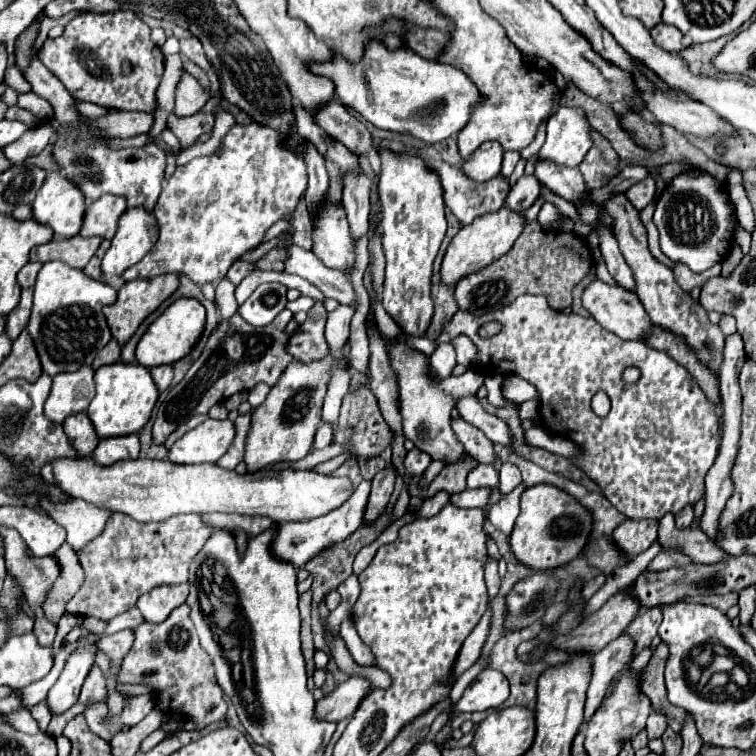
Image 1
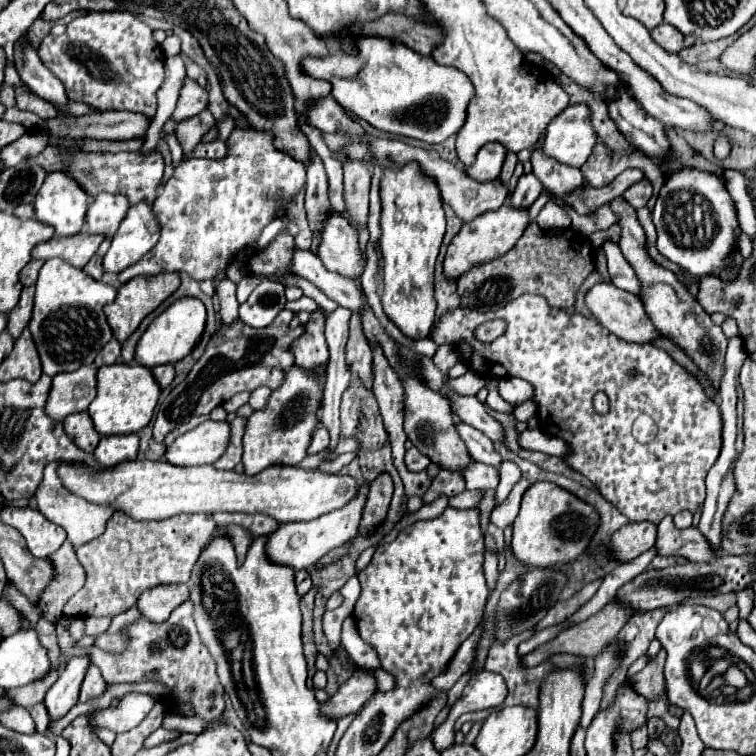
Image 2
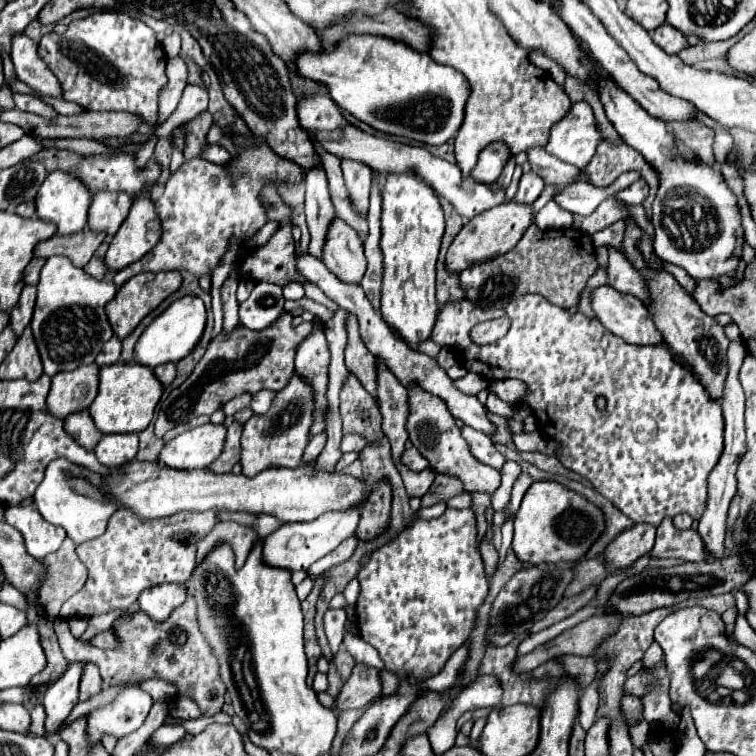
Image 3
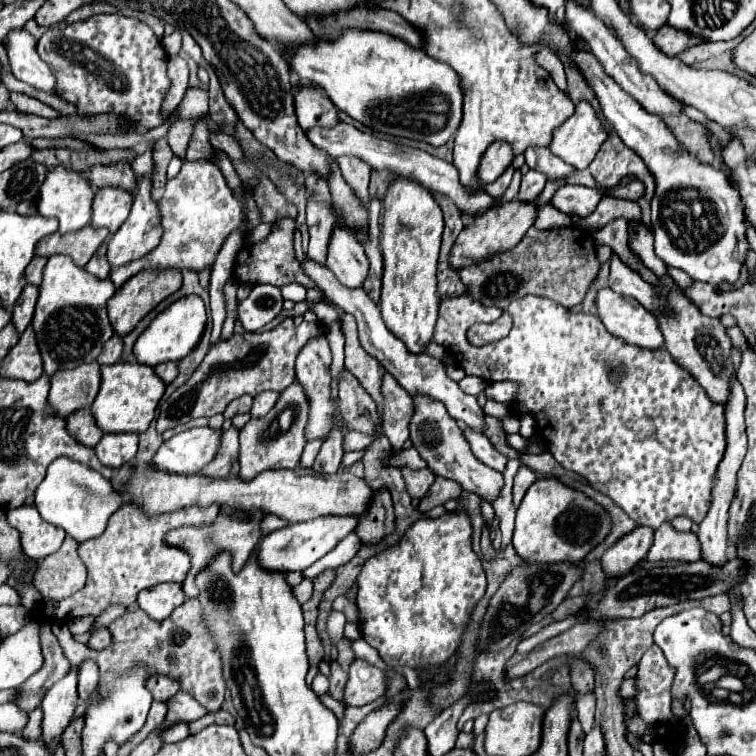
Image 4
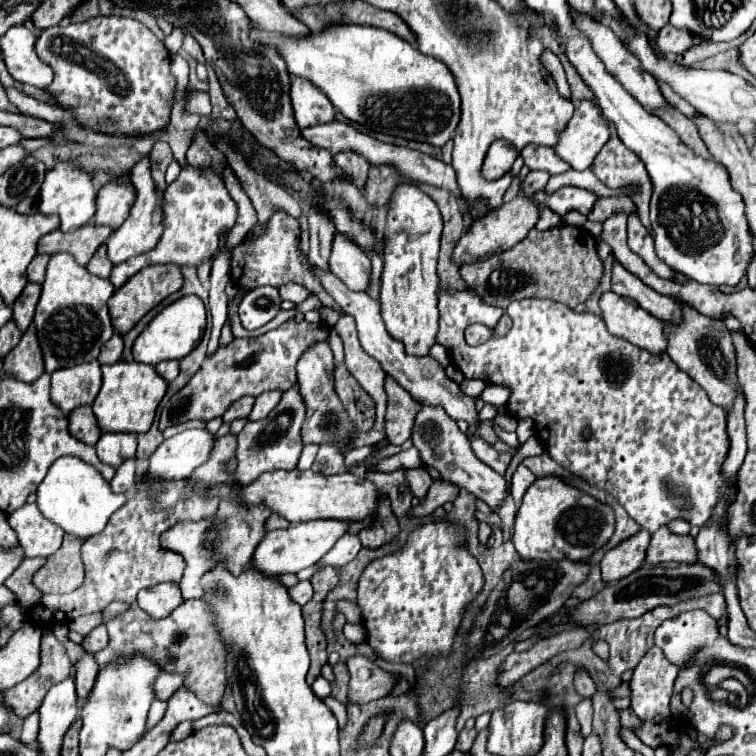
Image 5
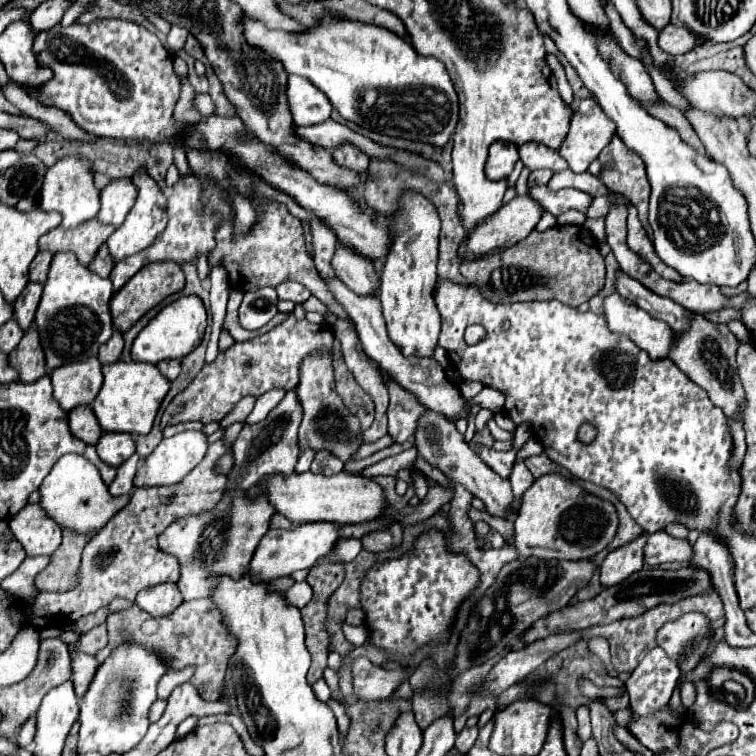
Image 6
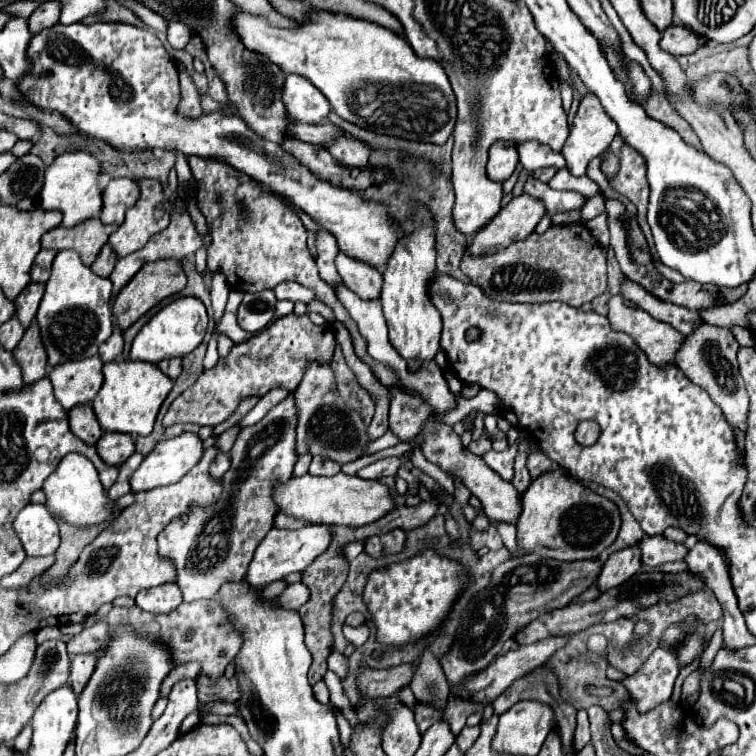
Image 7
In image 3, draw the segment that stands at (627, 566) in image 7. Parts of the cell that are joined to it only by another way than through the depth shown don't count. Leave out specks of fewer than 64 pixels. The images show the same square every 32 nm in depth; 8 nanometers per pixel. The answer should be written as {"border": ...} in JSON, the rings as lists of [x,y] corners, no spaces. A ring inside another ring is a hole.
{"border":[[[634,524],[628,530],[622,530],[606,548],[604,562],[610,568],[626,568],[636,558],[652,550],[656,538],[656,528],[648,524]]]}

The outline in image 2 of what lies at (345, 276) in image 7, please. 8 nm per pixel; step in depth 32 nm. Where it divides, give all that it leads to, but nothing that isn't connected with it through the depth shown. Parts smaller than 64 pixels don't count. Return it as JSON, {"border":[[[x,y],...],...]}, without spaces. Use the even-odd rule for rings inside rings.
{"border":[[[332,210],[328,226],[324,226],[324,234],[320,234],[320,248],[316,250],[316,256],[332,272],[340,272],[348,278],[362,274],[358,234],[336,210]]]}

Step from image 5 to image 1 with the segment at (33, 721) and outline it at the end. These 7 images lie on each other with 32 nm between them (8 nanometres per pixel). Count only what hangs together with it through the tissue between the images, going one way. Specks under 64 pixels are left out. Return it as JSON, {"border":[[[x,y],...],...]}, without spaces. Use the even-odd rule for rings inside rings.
{"border":[[[40,702],[40,704],[36,704],[36,706],[32,708],[32,718],[38,722],[40,730],[46,730],[46,726],[48,726],[48,722],[50,722],[50,718],[52,718],[52,712],[48,710],[46,702]]]}

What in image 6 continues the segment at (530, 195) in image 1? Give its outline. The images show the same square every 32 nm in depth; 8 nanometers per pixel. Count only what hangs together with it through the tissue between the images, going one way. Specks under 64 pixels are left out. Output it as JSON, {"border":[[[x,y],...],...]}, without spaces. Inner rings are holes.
{"border":[[[534,170],[534,172],[530,172],[528,188],[532,188],[532,186],[546,186],[548,180],[550,180],[550,176],[552,176],[550,170]]]}

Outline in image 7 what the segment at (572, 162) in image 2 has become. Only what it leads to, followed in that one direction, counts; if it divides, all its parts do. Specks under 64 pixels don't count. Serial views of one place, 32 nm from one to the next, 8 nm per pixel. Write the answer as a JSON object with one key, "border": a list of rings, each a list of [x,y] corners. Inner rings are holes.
{"border":[[[594,94],[584,96],[562,150],[568,170],[572,174],[584,174],[588,162],[600,156],[616,134],[616,122],[604,112],[598,98]]]}

